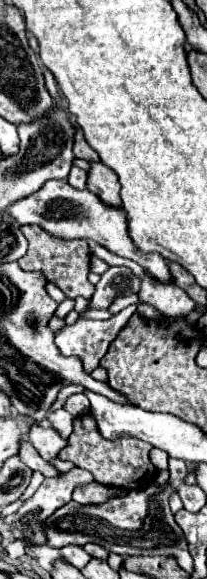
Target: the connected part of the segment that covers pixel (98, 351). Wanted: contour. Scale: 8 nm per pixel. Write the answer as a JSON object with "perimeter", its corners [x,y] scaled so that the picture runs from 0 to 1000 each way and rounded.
{"perimeter":[[[657,527],[609,530],[522,554],[425,554],[377,551],[367,561],[309,565],[271,579],[271,599],[300,613],[367,613],[396,620],[406,637],[444,641],[473,634],[483,620],[512,613],[531,592],[560,585],[609,554],[657,541]]]}

